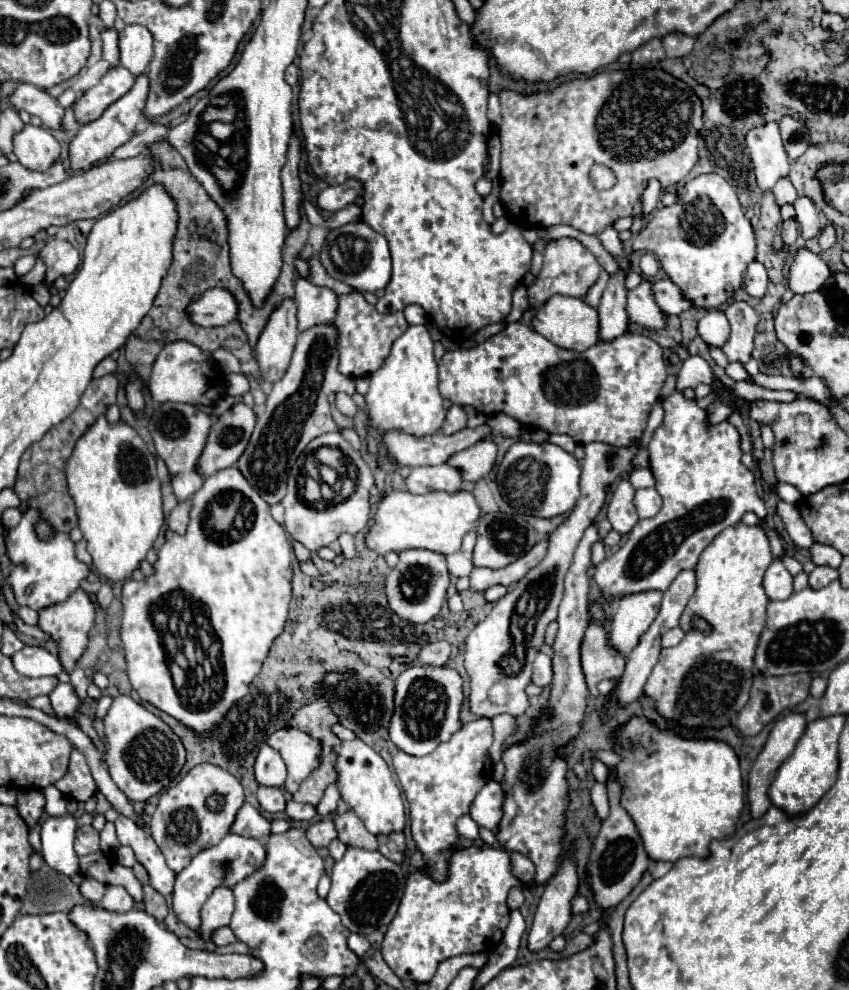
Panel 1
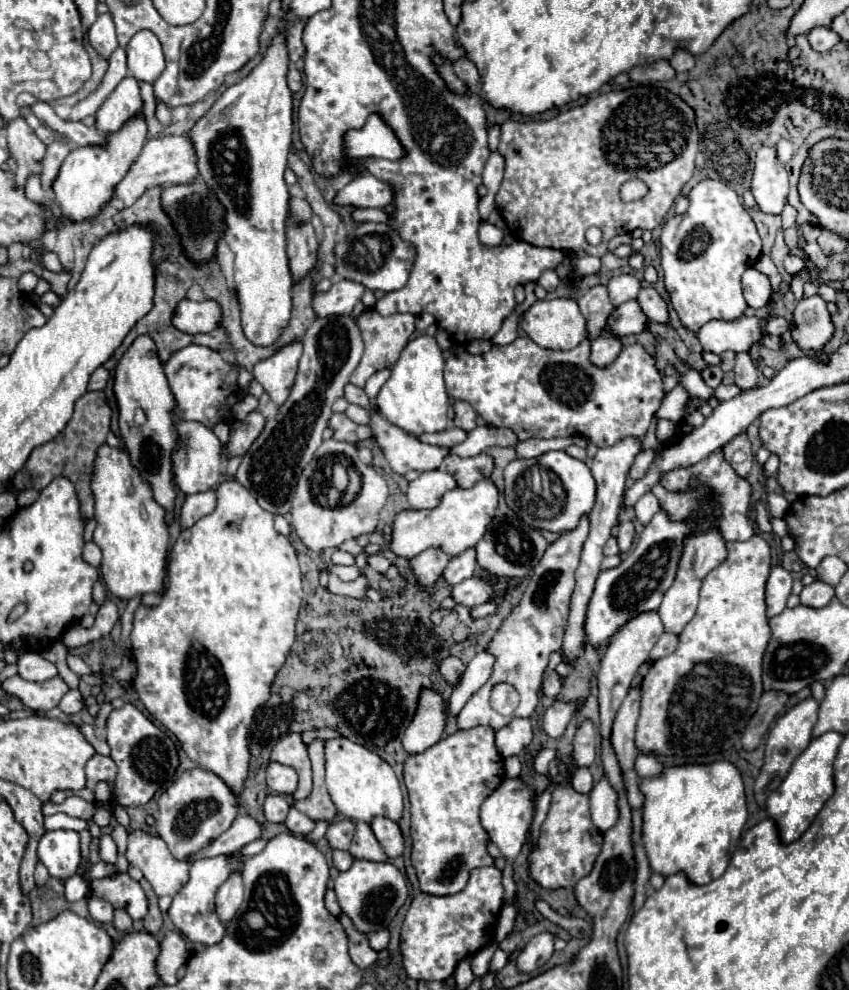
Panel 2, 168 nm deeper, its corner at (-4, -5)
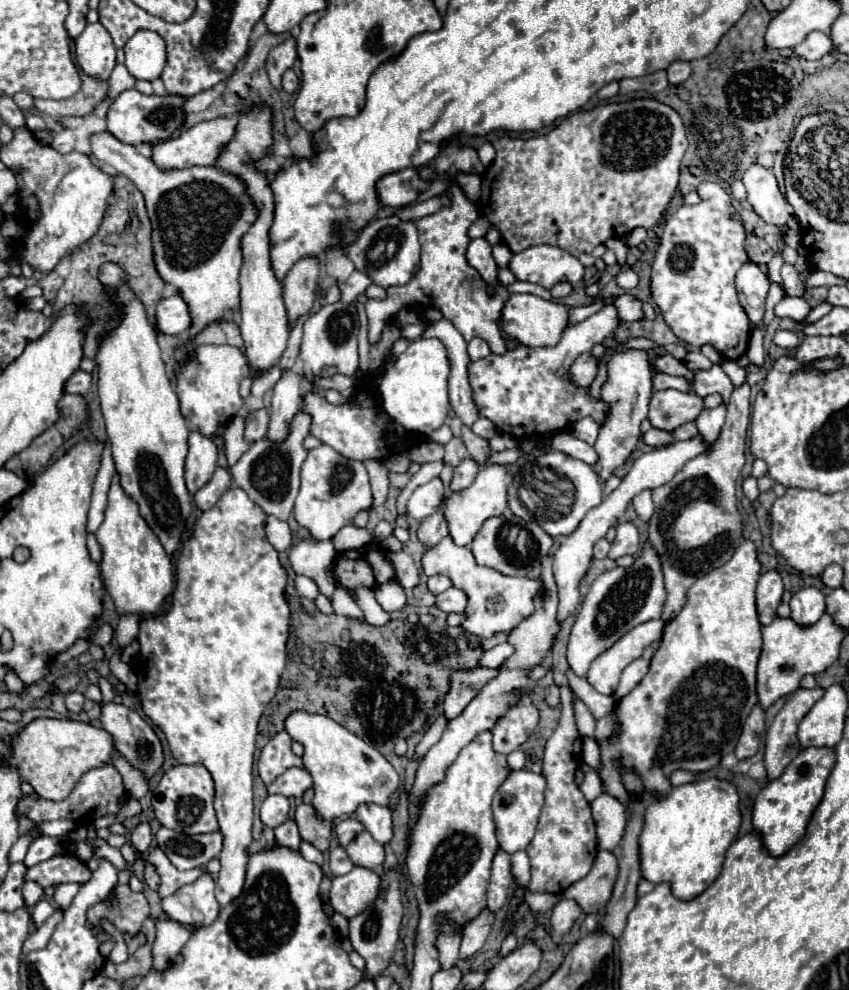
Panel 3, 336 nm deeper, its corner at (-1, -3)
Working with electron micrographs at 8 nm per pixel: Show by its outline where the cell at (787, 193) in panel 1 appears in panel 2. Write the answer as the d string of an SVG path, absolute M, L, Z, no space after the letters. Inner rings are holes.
M785 203L785 207L783 207L783 213L781 213L782 228L786 230L787 227L795 226L796 219L797 219L797 209L795 209L793 205Z

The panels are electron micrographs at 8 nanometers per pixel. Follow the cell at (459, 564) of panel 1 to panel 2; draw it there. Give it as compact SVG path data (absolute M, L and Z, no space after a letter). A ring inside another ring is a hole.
M467 549L463 555L457 555L449 561L449 565L445 567L443 579L451 585L457 585L465 579L469 579L471 575L477 573L477 559L475 559L475 551Z

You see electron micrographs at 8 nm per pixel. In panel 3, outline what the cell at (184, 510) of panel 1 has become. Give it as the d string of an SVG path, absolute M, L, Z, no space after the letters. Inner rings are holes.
M218 467L218 469L214 471L214 477L212 477L212 479L194 495L196 507L198 507L200 511L212 509L212 507L216 505L216 501L228 491L230 483L232 483L232 477L230 477L228 469Z

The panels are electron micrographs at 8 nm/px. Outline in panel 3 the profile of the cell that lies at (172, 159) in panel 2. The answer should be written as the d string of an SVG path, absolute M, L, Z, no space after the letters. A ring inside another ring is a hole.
M238 115L234 117L216 117L212 121L202 121L194 125L192 129L184 131L178 139L168 139L162 143L152 145L152 159L160 169L184 169L184 167L194 167L194 165L214 165L230 139L236 133L238 125Z

